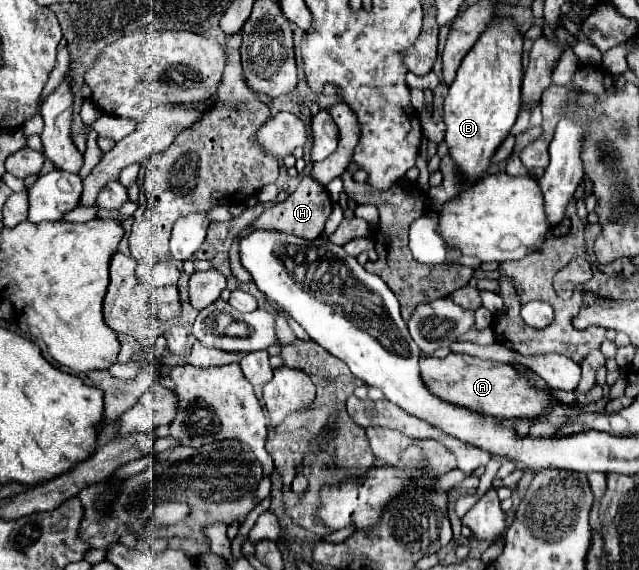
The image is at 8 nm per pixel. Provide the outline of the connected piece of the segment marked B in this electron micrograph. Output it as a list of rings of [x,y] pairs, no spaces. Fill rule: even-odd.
[[[494,18],[480,34],[476,46],[464,56],[456,80],[446,96],[446,138],[450,156],[466,174],[476,180],[488,166],[496,148],[508,136],[518,118],[522,86],[522,34],[508,18]]]

